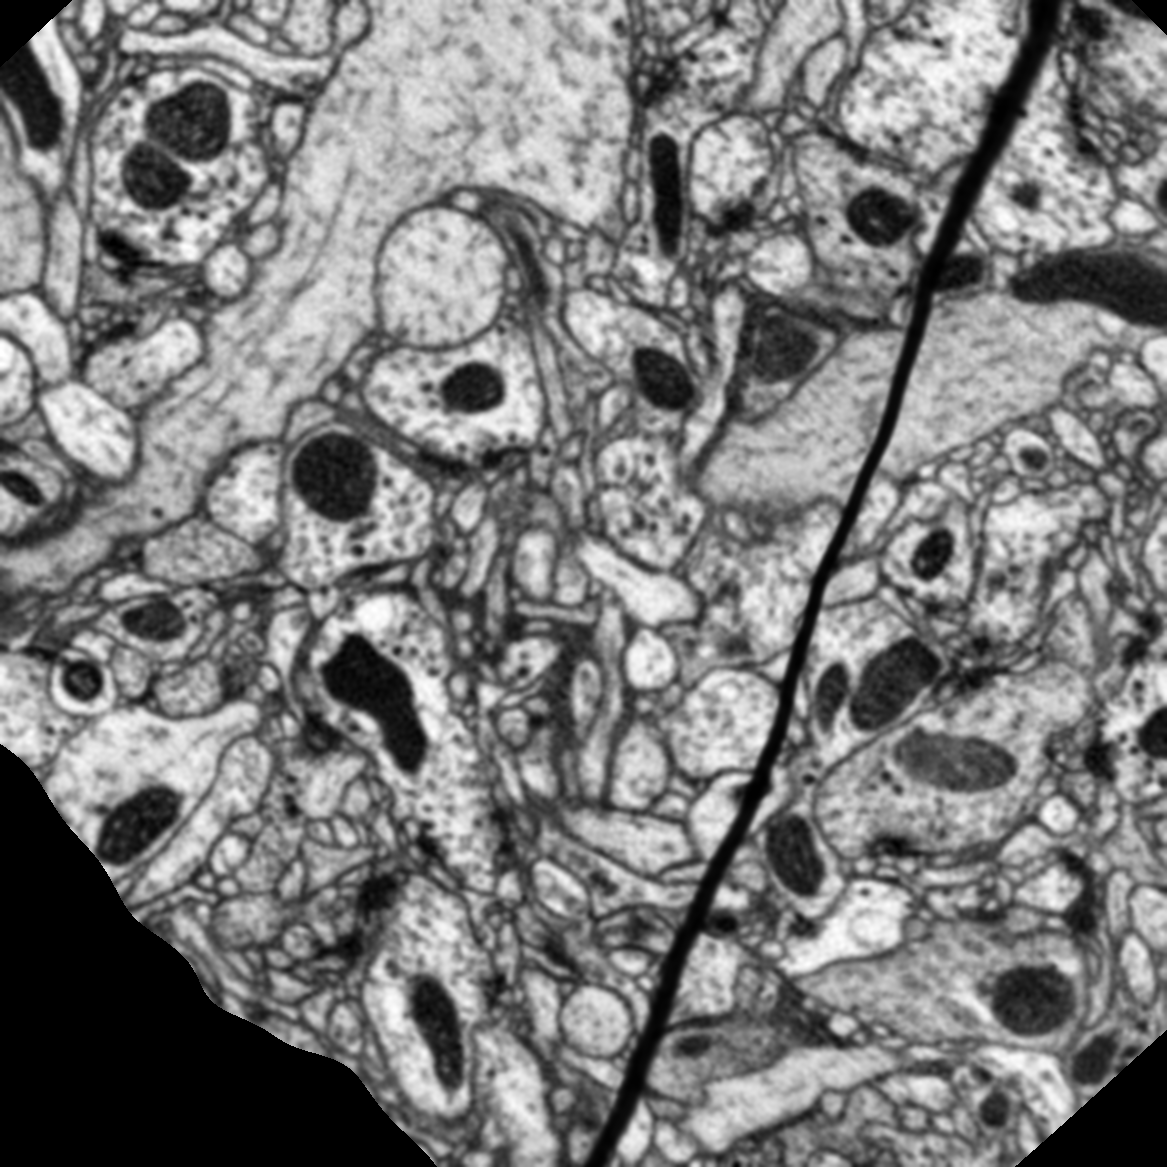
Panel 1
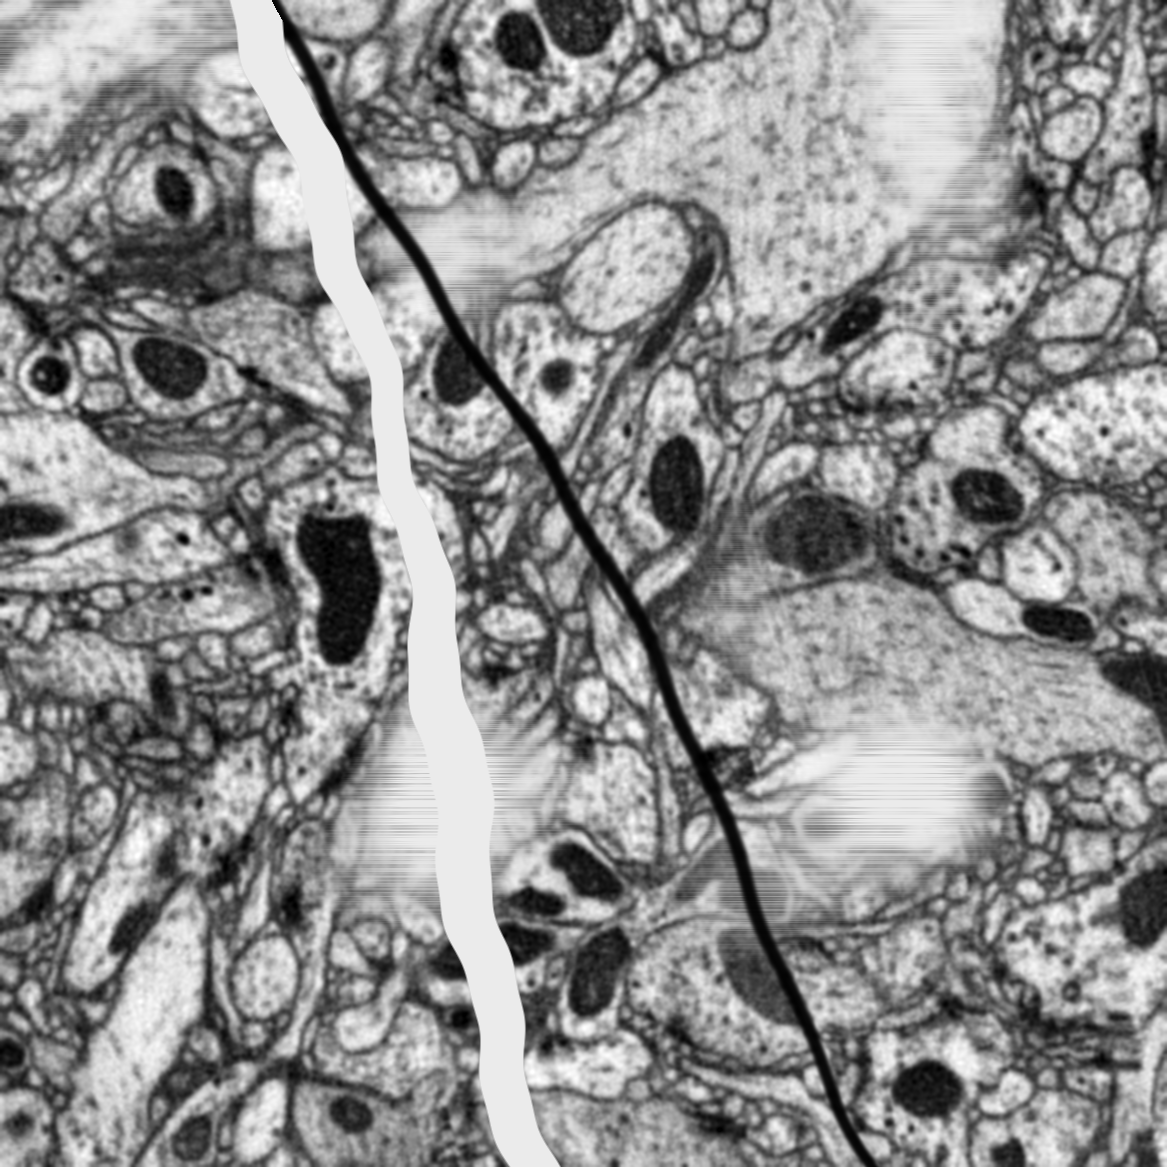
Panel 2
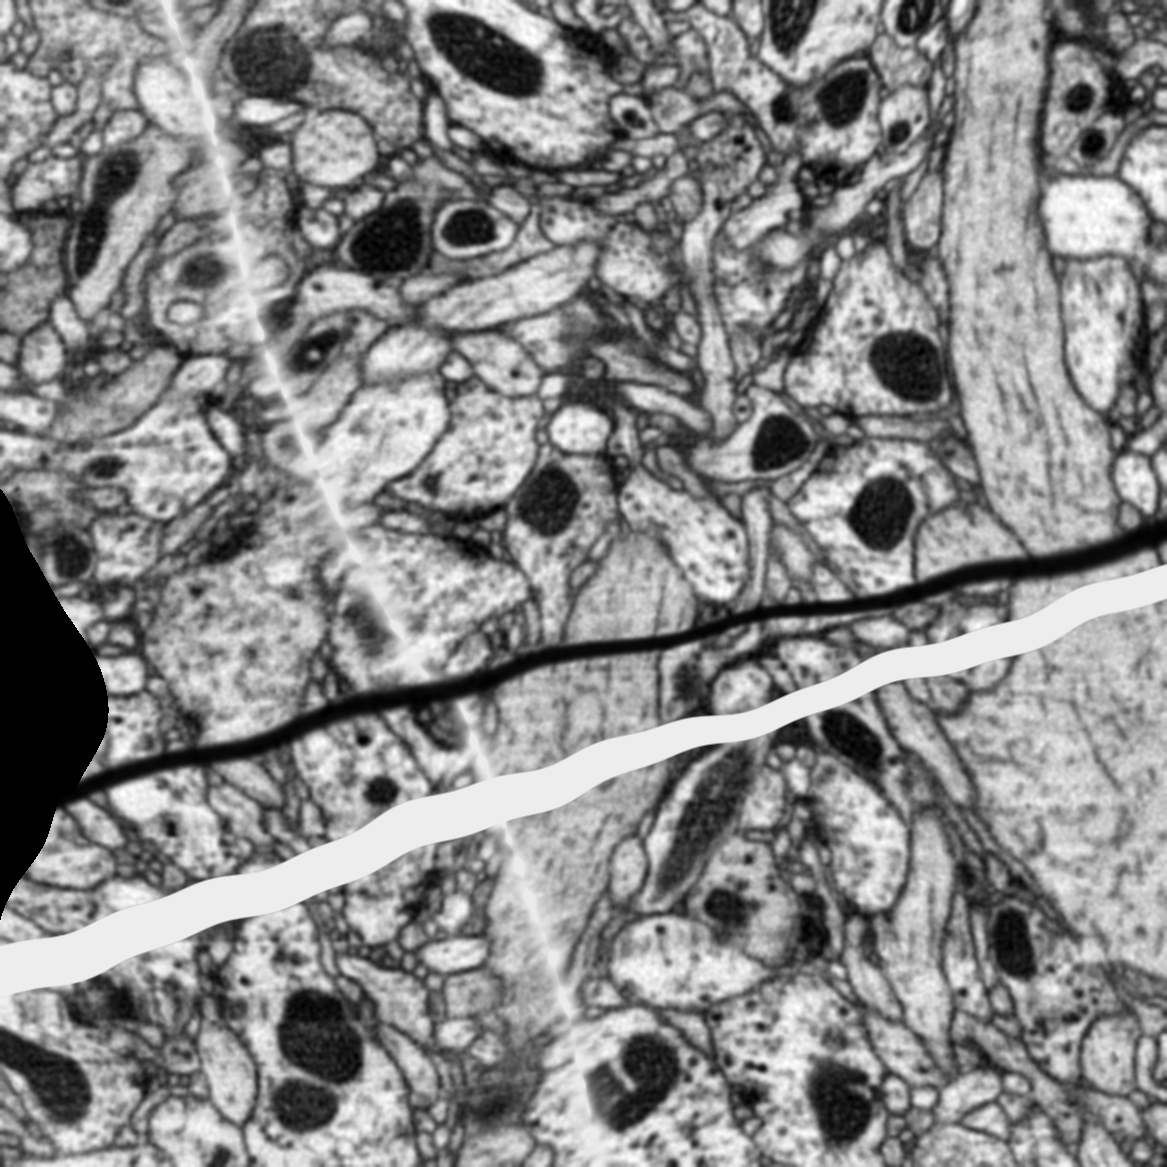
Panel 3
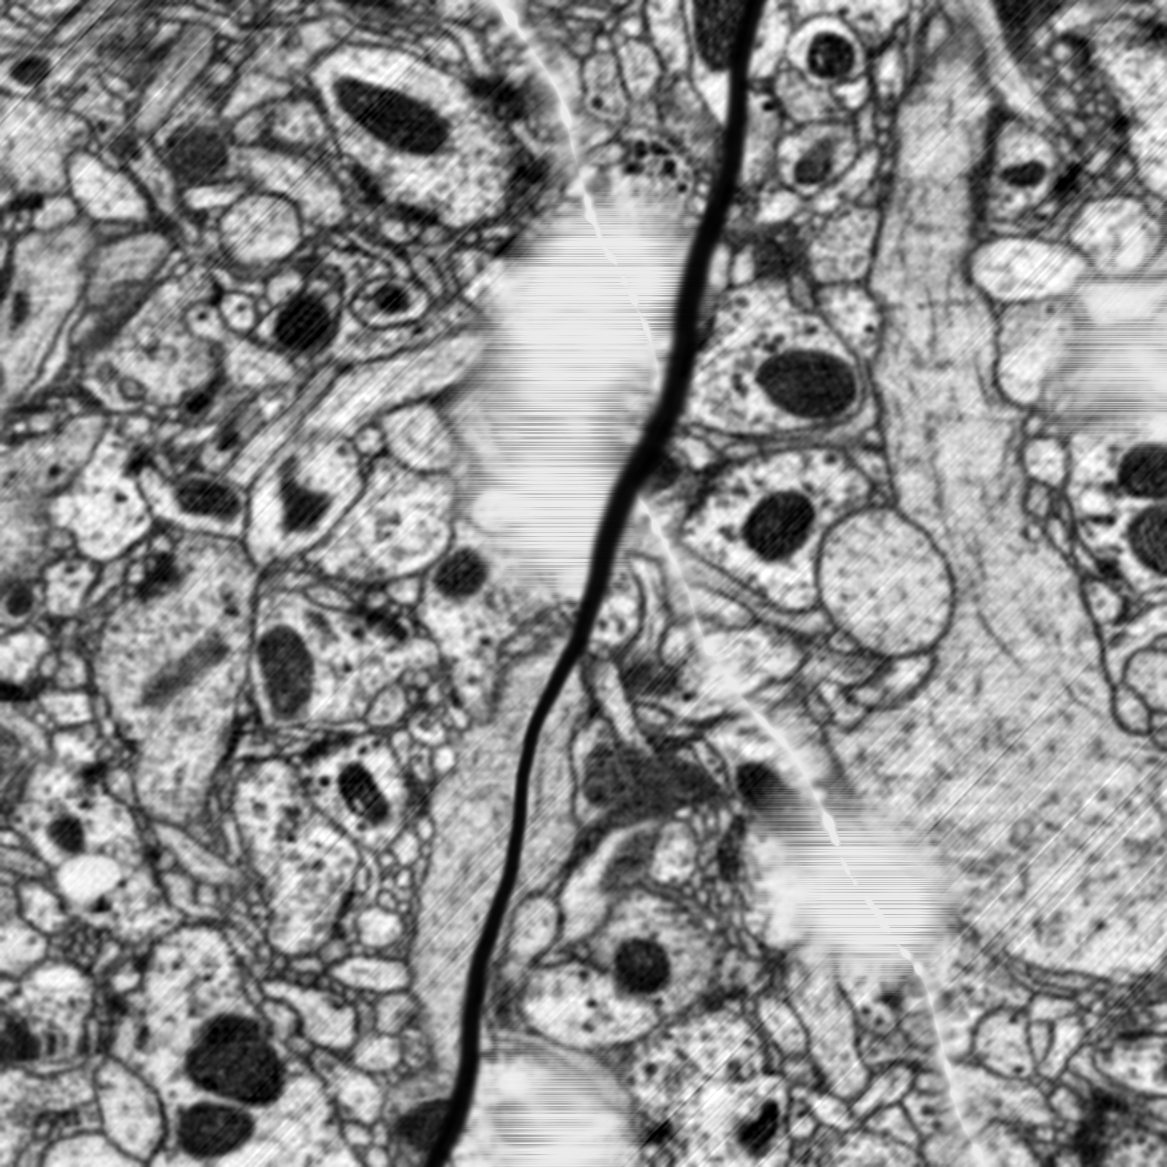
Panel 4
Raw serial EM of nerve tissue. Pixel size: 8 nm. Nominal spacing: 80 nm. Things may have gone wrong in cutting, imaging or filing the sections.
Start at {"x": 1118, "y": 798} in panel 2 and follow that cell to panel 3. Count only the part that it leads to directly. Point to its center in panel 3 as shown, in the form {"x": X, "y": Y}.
{"x": 454, "y": 1035}

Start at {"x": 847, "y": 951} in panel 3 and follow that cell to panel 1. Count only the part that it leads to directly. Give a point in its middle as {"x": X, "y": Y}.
{"x": 824, "y": 66}

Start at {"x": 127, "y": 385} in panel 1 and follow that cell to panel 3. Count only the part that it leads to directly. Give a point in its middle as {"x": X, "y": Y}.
{"x": 1103, "y": 321}

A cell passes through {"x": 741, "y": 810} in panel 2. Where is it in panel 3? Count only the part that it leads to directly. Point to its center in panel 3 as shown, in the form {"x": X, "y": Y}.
{"x": 475, "y": 654}

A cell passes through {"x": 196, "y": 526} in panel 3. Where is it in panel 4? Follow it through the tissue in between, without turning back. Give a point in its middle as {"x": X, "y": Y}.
{"x": 112, "y": 574}

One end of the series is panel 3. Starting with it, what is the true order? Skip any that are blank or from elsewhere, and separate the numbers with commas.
3, 4, 1, 2

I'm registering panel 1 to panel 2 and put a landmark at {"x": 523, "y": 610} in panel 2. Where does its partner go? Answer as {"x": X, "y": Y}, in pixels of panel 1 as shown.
{"x": 533, "y": 633}

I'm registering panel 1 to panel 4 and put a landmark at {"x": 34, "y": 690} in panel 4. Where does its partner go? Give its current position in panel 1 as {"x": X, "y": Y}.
{"x": 1065, "y": 857}

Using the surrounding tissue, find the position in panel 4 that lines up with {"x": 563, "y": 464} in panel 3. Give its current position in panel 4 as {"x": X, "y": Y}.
{"x": 477, "y": 540}

